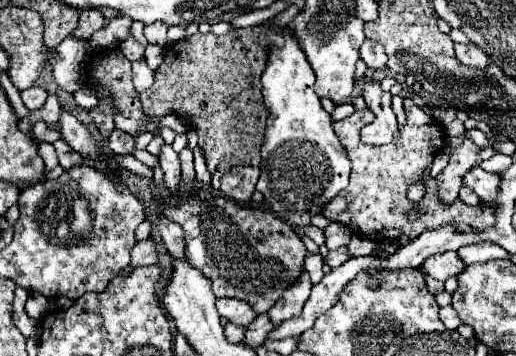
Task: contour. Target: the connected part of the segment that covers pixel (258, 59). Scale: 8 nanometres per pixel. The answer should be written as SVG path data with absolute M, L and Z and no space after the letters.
M231 28L225 36L215 36L215 46L209 44L213 34L205 36L205 54L189 54L183 48L183 42L175 42L165 48L163 64L155 70L155 82L149 90L141 92L141 104L143 112L147 116L161 116L161 114L175 114L181 120L185 120L189 130L195 130L199 136L199 148L203 150L203 158L207 162L207 168L211 174L225 172L231 166L259 166L261 156L261 144L263 144L263 132L265 132L265 120L267 120L267 108L263 104L261 96L261 74L267 64L265 52L257 48L257 32L255 28Z

